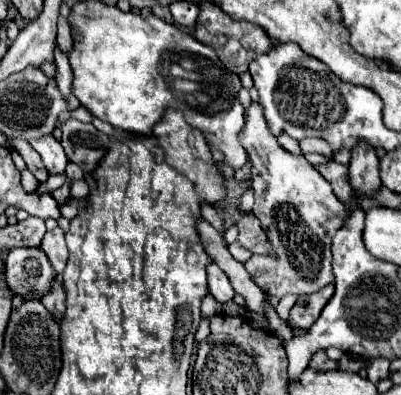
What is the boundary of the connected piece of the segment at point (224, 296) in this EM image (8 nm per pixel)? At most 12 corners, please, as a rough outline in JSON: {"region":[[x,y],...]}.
{"region":[[208,266],[210,296],[220,304],[234,298],[224,270]]}

